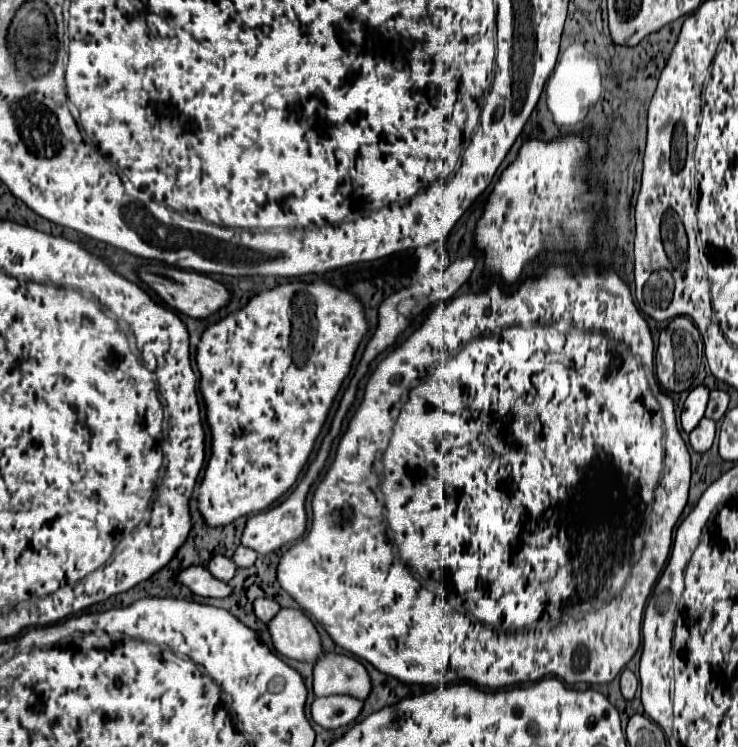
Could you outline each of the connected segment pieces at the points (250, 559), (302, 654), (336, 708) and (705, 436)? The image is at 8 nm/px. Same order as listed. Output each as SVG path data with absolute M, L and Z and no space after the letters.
M238 546L232 560L236 562L238 568L250 568L254 562L256 562L256 552L252 548L246 548L246 546Z
M282 608L268 624L276 650L292 660L314 664L322 656L322 642L312 620L294 608Z
M324 696L316 698L312 704L312 720L328 730L346 726L358 718L364 702L348 696Z
M702 418L702 422L690 432L690 444L696 452L706 452L716 436L716 422L710 418Z

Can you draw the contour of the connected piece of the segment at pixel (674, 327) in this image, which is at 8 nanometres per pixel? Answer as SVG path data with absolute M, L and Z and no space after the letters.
M678 316L678 318L670 320L668 326L662 328L662 332L660 332L660 344L658 344L656 358L654 358L656 374L658 374L662 388L666 388L670 392L688 390L692 386L692 378L698 368L698 354L700 354L700 332L698 332L696 324L686 316Z

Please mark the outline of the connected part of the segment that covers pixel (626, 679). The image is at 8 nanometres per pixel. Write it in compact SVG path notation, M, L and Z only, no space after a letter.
M624 670L620 674L620 688L622 688L622 696L626 700L632 700L636 694L636 688L638 688L638 678L630 670Z

